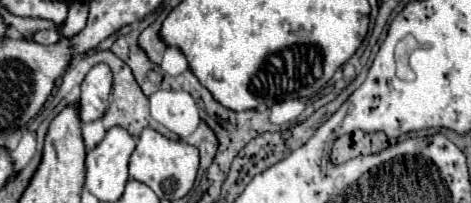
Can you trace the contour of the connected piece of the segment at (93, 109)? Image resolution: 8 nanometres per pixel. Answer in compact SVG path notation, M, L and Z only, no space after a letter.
M98 63L94 65L88 75L84 77L82 85L82 97L80 97L80 119L96 121L100 119L108 109L108 95L112 91L112 71L108 65Z

